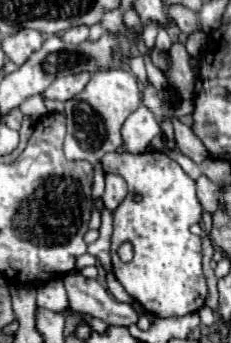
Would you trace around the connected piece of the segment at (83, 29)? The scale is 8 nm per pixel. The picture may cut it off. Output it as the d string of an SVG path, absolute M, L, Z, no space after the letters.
M74 26L74 28L70 28L70 30L66 30L64 34L62 34L62 40L64 42L68 42L68 44L80 44L80 42L84 42L84 40L88 40L88 26Z

